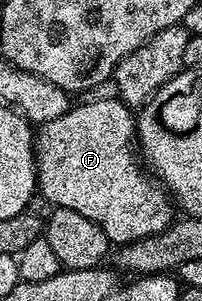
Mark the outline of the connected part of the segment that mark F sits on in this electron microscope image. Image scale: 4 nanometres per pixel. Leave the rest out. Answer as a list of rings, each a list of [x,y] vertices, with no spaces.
[[[118,98],[91,100],[88,104],[76,103],[61,117],[40,123],[34,133],[38,191],[48,204],[65,210],[77,210],[77,214],[89,218],[89,222],[97,222],[108,241],[115,246],[132,244],[157,234],[173,222],[173,204],[168,193],[141,163],[137,151],[136,119],[136,113]]]

